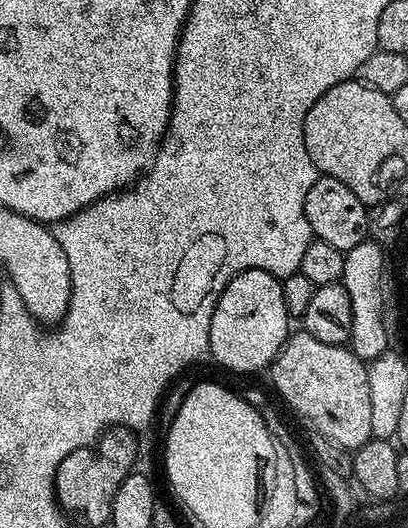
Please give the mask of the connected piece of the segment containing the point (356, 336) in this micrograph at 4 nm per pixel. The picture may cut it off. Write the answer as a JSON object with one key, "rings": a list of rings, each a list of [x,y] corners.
{"rings":[[[363,241],[344,254],[342,288],[352,301],[352,333],[348,344],[354,354],[369,361],[380,357],[391,346],[390,331],[386,328],[386,307],[382,304],[382,286],[386,283],[386,255],[378,243]]]}

